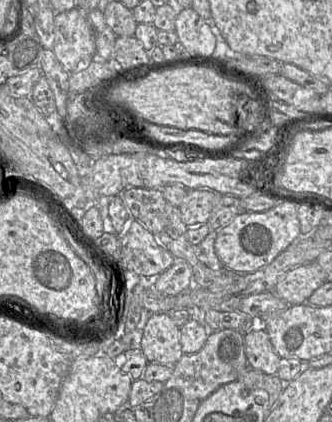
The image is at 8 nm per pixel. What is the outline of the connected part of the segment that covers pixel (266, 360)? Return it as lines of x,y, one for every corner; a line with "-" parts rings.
250,330
244,336
245,354
251,368
275,375
280,356
276,353
266,330

